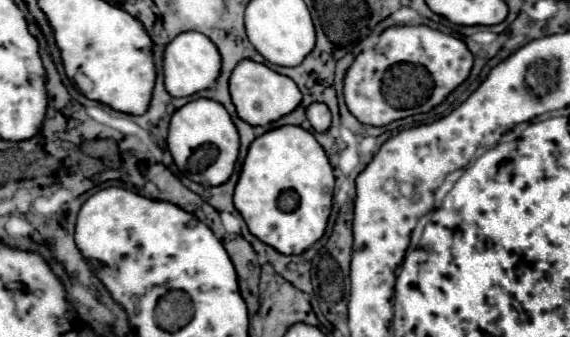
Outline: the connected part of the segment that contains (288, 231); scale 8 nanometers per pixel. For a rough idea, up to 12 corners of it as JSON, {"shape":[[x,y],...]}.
{"shape":[[287,124],[251,142],[233,202],[301,254],[325,232],[333,168]]}

